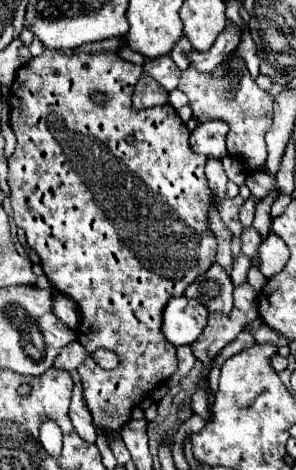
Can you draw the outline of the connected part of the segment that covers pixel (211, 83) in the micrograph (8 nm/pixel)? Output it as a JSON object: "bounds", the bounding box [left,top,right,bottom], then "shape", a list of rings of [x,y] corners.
{"bounds":[179,53,273,173],"shape":[[[235,53],[227,55],[225,75],[221,77],[213,77],[211,73],[201,73],[189,65],[189,69],[181,73],[179,89],[189,97],[193,117],[199,125],[213,119],[221,119],[223,123],[229,125],[227,153],[231,157],[239,159],[249,173],[257,173],[265,169],[265,159],[267,159],[265,133],[273,121],[273,97],[255,83],[255,79],[249,75],[245,67],[245,61],[239,55]]]}

